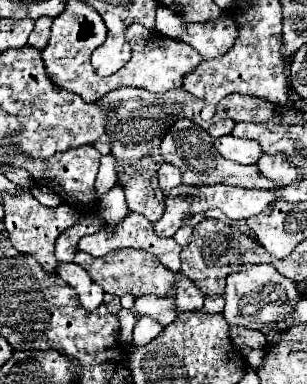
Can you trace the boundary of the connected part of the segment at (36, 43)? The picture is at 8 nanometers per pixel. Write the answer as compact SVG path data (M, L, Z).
M40 18L36 20L36 26L34 30L30 32L30 38L28 38L28 46L32 48L44 48L48 44L48 38L50 38L50 26L52 26L52 18Z

